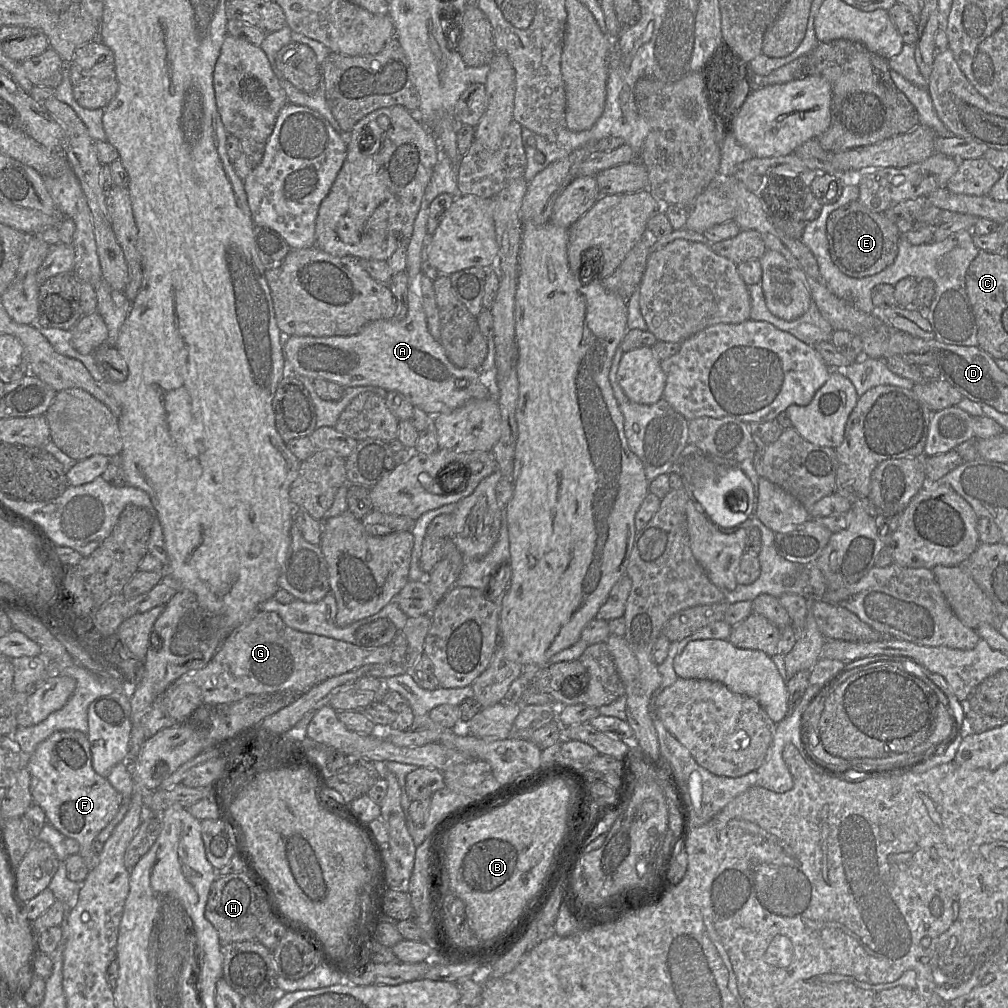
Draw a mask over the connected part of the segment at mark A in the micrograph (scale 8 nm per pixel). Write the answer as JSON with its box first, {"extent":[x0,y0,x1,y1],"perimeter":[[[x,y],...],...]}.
{"extent":[283,197,493,416],"perimeter":[[[423,197],[406,247],[408,303],[405,316],[372,321],[358,333],[350,336],[284,337],[283,351],[287,372],[292,372],[297,377],[309,377],[312,380],[325,379],[344,388],[376,386],[387,392],[396,391],[429,416],[447,413],[470,400],[493,395],[493,387],[487,380],[484,379],[484,383],[480,380],[479,370],[453,365],[447,358],[440,341],[435,340],[428,330],[419,293],[419,275],[422,273],[422,247],[425,239],[431,236],[426,230],[429,204]]]}

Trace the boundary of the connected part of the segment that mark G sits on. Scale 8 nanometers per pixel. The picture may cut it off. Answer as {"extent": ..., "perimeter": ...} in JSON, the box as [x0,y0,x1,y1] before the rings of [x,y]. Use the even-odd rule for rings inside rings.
{"extent":[142,611,392,739],"perimeter":[[[257,611],[230,633],[205,667],[181,675],[155,699],[142,718],[146,739],[217,704],[281,690],[308,692],[331,677],[364,665],[389,663],[392,650],[392,643],[360,648],[341,640],[299,632],[288,627],[276,612]]]}

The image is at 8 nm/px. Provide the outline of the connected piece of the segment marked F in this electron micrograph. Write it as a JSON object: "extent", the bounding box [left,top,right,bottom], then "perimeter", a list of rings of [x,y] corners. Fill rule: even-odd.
{"extent":[28,730,122,870],"perimeter":[[[77,730],[57,731],[41,742],[29,757],[28,768],[31,775],[30,791],[33,803],[45,812],[47,822],[54,826],[65,837],[73,838],[80,845],[82,856],[88,870],[98,865],[99,855],[95,854],[91,845],[100,831],[116,816],[122,803],[122,795],[108,781],[93,769],[92,755],[88,736]]]}

